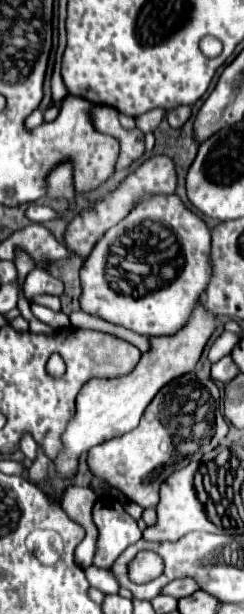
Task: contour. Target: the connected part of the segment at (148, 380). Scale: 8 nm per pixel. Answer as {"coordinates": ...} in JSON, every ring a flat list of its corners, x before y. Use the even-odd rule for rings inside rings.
{"coordinates":[[198,301,184,329,176,331,174,335,166,335,166,337,150,337,150,349,142,353,132,373,124,377,116,377,116,379,86,381,76,399,76,417,70,421,70,425,66,427,62,435,64,449,54,461,60,475,72,475,76,471,80,453,86,453,94,445,100,445,108,439,114,439,114,437,120,437,132,431,138,425,148,403,166,383,170,383,172,379,184,373,194,371,202,355,202,349,208,343,210,335,214,333,216,325,218,325,218,317,214,313,208,313,208,309,204,309,204,301]]}

